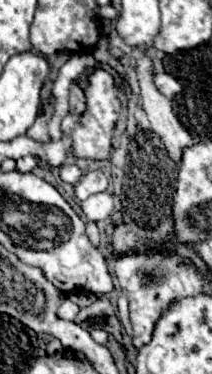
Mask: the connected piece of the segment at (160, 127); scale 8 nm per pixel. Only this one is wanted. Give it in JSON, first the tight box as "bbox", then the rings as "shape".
{"bbox":[137,57,193,161],"shape":[[[139,57],[137,59],[137,79],[141,87],[141,101],[143,109],[151,121],[151,129],[163,139],[165,147],[169,149],[169,155],[179,161],[181,151],[185,145],[193,143],[191,133],[183,127],[179,121],[177,109],[173,99],[165,97],[157,87],[155,87],[155,67],[151,57]]]}

